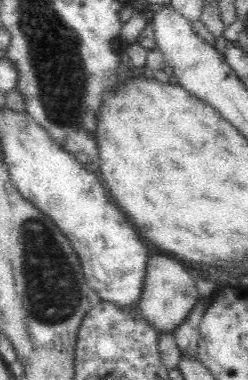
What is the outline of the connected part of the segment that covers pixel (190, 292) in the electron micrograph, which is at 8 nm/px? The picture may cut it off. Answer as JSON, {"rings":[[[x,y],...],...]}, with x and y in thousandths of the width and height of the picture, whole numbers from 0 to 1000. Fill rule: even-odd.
{"rings":[[[613,671],[593,679],[593,721],[577,737],[565,789],[552,805],[560,824],[641,876],[702,876],[702,871],[766,832],[798,800],[802,768],[786,755],[794,734],[722,695],[722,687],[653,671]]]}

